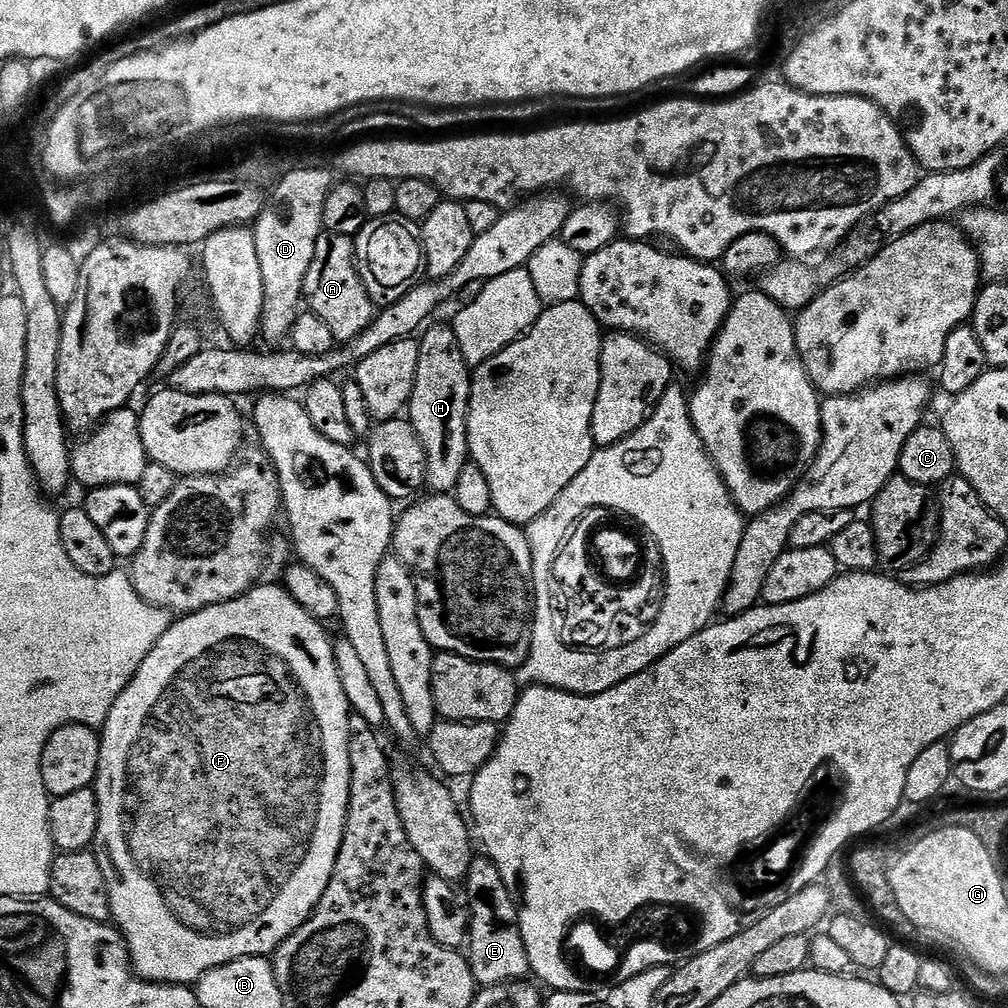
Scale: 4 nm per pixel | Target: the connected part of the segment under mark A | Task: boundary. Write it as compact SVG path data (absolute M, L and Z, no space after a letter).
M321 231L314 246L314 262L304 283L304 300L307 307L334 334L337 342L353 340L372 324L378 311L377 301L368 293L368 287L362 282L359 270L356 269L356 246L351 236Z

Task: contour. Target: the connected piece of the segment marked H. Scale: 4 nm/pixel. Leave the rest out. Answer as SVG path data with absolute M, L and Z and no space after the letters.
M451 323L435 324L425 327L418 340L418 374L414 378L414 390L408 401L406 416L428 454L427 487L437 493L448 494L455 489L462 466L470 462L468 403L472 372L466 358L462 358L462 346L458 346Z

